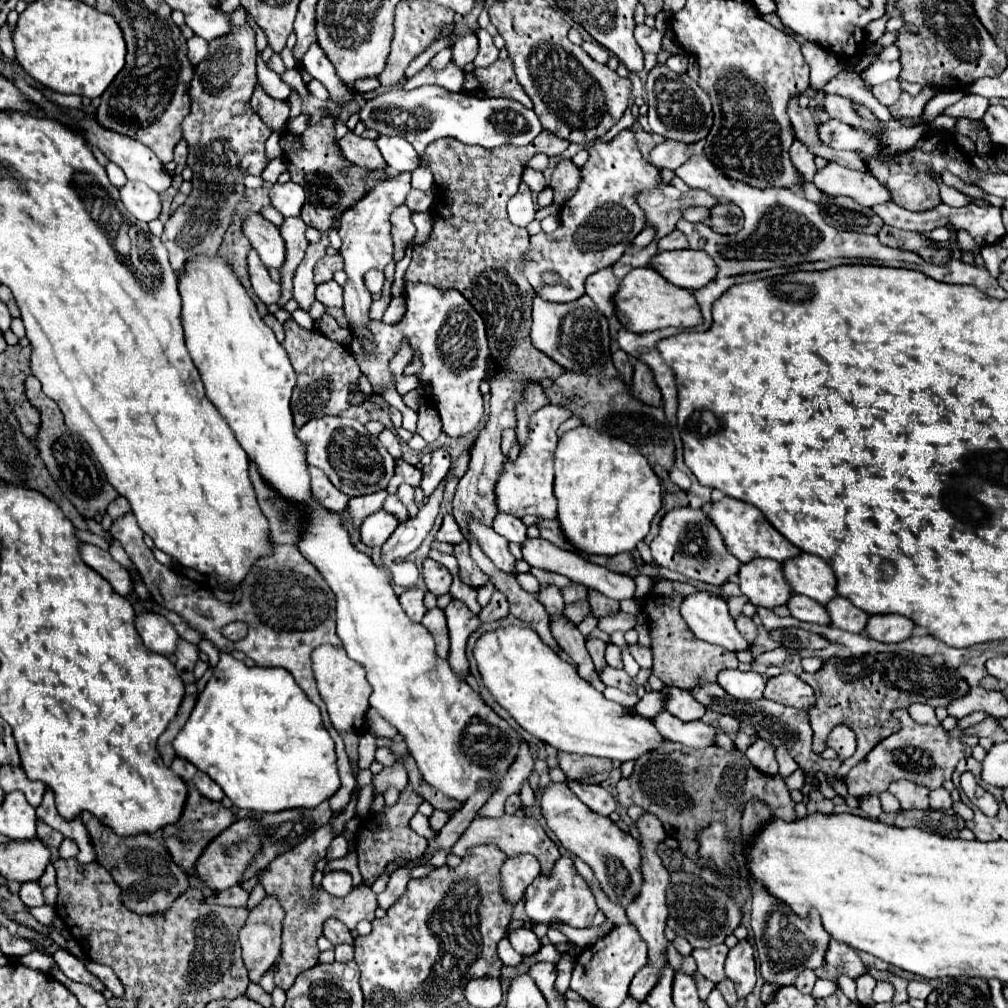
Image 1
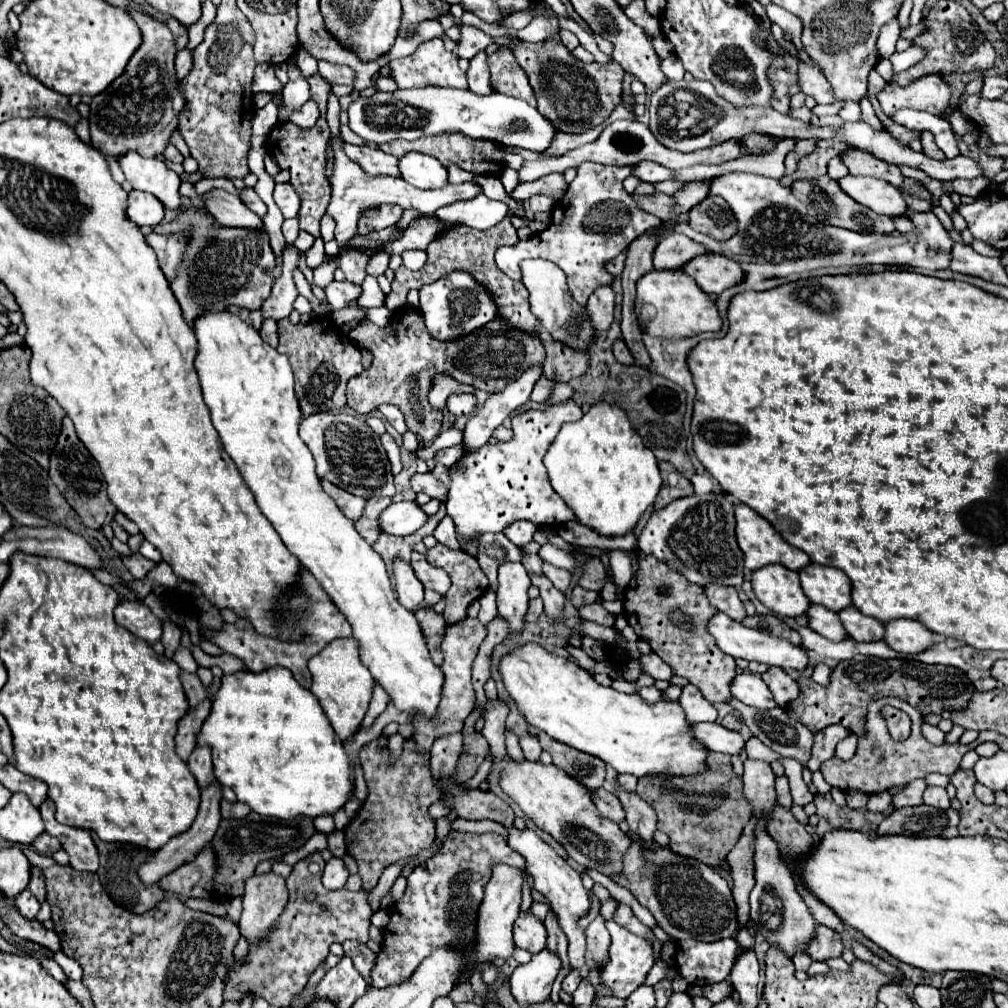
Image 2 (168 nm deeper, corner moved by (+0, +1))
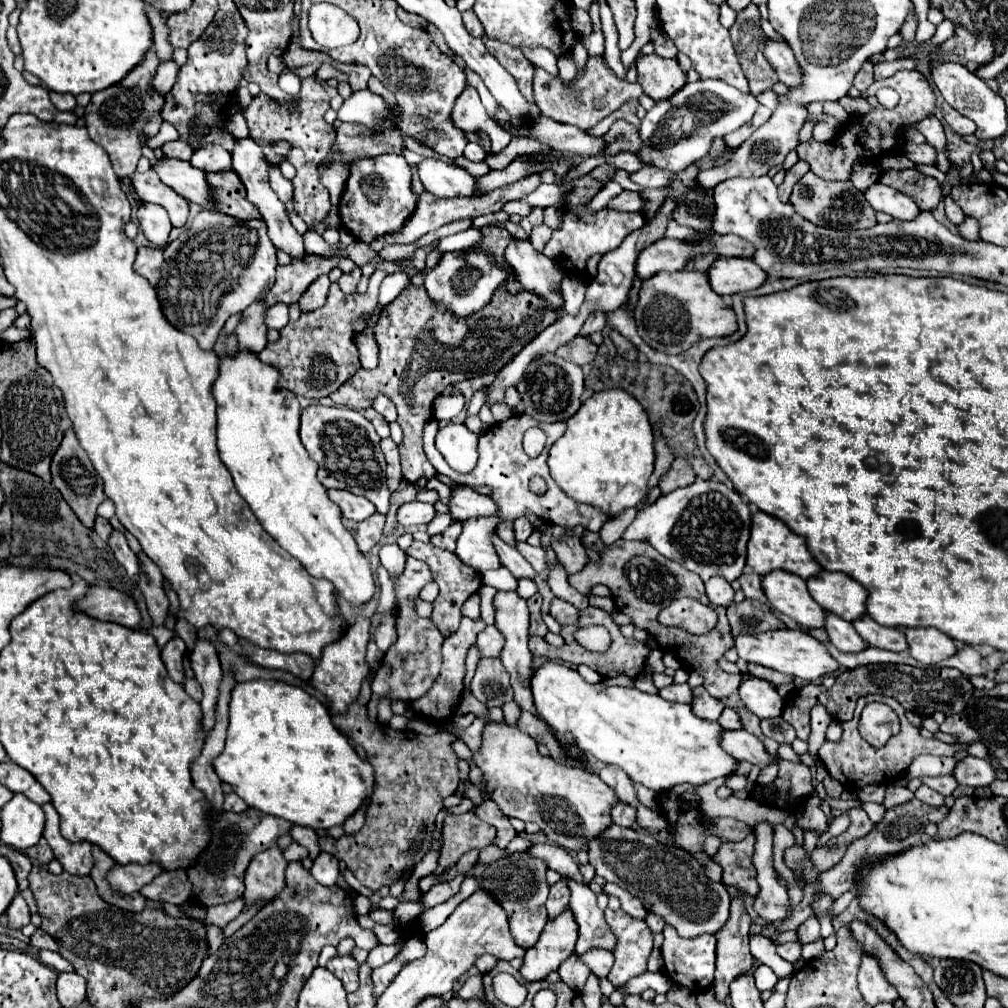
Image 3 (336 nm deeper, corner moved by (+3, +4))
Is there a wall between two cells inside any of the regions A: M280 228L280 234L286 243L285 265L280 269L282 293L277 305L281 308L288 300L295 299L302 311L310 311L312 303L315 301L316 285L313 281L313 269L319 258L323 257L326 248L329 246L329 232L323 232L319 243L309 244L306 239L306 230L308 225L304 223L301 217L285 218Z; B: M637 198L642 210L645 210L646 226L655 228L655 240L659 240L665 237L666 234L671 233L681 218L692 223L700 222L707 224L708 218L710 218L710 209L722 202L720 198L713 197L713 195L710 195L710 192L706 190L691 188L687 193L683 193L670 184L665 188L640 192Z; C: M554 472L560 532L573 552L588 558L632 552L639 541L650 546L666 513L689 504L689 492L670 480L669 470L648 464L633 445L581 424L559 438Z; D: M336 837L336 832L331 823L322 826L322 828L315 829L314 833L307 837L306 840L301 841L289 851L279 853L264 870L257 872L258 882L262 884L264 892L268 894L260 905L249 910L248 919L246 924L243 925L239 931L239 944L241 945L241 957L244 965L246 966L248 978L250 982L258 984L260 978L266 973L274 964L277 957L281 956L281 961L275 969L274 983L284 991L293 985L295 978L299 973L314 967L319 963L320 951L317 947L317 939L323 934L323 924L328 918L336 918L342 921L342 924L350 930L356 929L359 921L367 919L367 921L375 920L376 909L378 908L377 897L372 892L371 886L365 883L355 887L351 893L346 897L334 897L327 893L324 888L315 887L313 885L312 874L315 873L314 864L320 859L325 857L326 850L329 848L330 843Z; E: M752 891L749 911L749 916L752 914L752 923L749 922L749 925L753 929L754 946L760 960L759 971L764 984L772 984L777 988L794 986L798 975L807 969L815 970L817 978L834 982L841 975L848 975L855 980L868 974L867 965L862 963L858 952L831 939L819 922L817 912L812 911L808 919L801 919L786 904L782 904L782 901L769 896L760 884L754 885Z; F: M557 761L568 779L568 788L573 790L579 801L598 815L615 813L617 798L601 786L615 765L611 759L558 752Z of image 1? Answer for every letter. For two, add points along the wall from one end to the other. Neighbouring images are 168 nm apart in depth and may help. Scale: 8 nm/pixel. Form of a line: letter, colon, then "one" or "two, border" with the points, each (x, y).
A: two, border (309, 244), (290, 278), (291, 297)
B: two, border (709, 209), (700, 205), (689, 206), (681, 213), (682, 217)
C: two, border (652, 466), (662, 486), (662, 500), (643, 540)
D: two, border (268, 895), (272, 895), (276, 899), (284, 912), (280, 931), (281, 955)
E: two, border (831, 939), (824, 957), (824, 964), (814, 969)
F: two, border (568, 780), (579, 779), (585, 782), (600, 784)

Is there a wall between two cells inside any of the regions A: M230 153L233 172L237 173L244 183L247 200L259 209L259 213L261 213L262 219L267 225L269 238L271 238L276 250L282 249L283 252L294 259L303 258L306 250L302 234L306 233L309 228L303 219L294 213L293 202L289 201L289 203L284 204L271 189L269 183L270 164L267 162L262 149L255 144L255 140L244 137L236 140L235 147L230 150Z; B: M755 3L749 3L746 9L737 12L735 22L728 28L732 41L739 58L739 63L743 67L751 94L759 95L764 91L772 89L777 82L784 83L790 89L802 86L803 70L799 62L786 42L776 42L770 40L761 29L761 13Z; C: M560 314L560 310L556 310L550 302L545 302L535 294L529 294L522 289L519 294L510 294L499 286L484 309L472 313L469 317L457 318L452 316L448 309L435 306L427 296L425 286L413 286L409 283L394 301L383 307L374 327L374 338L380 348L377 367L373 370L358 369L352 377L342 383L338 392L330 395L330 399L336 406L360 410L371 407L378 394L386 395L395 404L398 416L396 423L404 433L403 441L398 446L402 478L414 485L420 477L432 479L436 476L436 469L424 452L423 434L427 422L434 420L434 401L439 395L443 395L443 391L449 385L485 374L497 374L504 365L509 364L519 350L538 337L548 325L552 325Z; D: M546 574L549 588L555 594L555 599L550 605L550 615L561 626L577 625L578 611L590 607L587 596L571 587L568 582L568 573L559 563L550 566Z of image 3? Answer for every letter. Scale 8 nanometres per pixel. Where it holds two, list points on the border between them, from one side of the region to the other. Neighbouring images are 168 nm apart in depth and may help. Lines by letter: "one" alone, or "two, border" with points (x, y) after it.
A: two, border (285, 204), (286, 215), (294, 228), (301, 234)
B: two, border (769, 39), (763, 46), (764, 57), (774, 70), (779, 81)
C: one
D: two, border (555, 597), (557, 596), (565, 600), (578, 610)

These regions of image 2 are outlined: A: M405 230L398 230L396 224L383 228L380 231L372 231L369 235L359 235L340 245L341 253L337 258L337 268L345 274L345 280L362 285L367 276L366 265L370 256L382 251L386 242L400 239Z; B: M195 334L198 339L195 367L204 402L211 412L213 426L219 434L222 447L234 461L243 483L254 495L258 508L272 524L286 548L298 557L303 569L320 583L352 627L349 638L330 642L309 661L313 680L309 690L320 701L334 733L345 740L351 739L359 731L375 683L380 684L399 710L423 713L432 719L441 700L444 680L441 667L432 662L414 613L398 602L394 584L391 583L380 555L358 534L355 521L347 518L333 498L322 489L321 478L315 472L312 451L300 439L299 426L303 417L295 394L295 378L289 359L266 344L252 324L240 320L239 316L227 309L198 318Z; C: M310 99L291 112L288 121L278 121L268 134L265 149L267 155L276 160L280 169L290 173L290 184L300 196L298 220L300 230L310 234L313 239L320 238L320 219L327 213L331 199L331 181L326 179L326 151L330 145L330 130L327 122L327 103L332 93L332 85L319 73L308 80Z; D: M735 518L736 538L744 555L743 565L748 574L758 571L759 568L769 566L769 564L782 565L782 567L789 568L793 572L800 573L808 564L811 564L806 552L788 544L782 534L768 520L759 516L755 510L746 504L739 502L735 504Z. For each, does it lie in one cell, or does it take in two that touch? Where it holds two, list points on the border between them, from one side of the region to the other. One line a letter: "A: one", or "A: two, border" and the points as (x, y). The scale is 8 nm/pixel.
A: two, border (341, 250), (353, 248), (369, 256)
B: two, border (352, 634), (358, 642), (359, 658), (375, 682)
C: two, border (311, 98), (318, 108), (317, 120), (307, 128), (288, 121)
D: one

